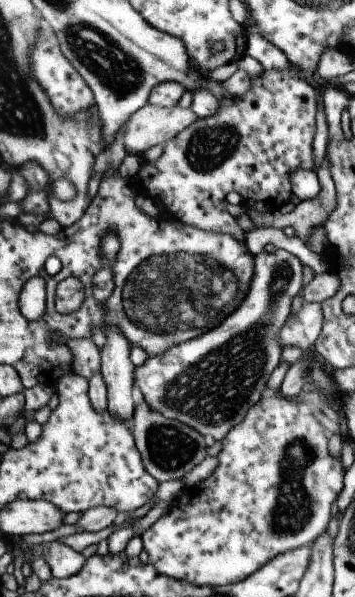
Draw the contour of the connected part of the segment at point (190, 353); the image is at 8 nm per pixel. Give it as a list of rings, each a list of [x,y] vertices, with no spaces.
[[[284,248],[277,249],[274,253],[263,251],[256,256],[255,262],[256,273],[251,291],[231,316],[215,329],[210,329],[209,333],[176,345],[160,356],[150,357],[140,368],[136,367],[134,373],[137,395],[145,400],[151,409],[165,414],[169,419],[183,422],[203,435],[211,435],[220,442],[234,427],[245,421],[251,408],[262,400],[269,377],[277,369],[283,355],[281,332],[291,315],[293,299],[301,295],[304,288],[304,262],[296,253],[287,253]]]

